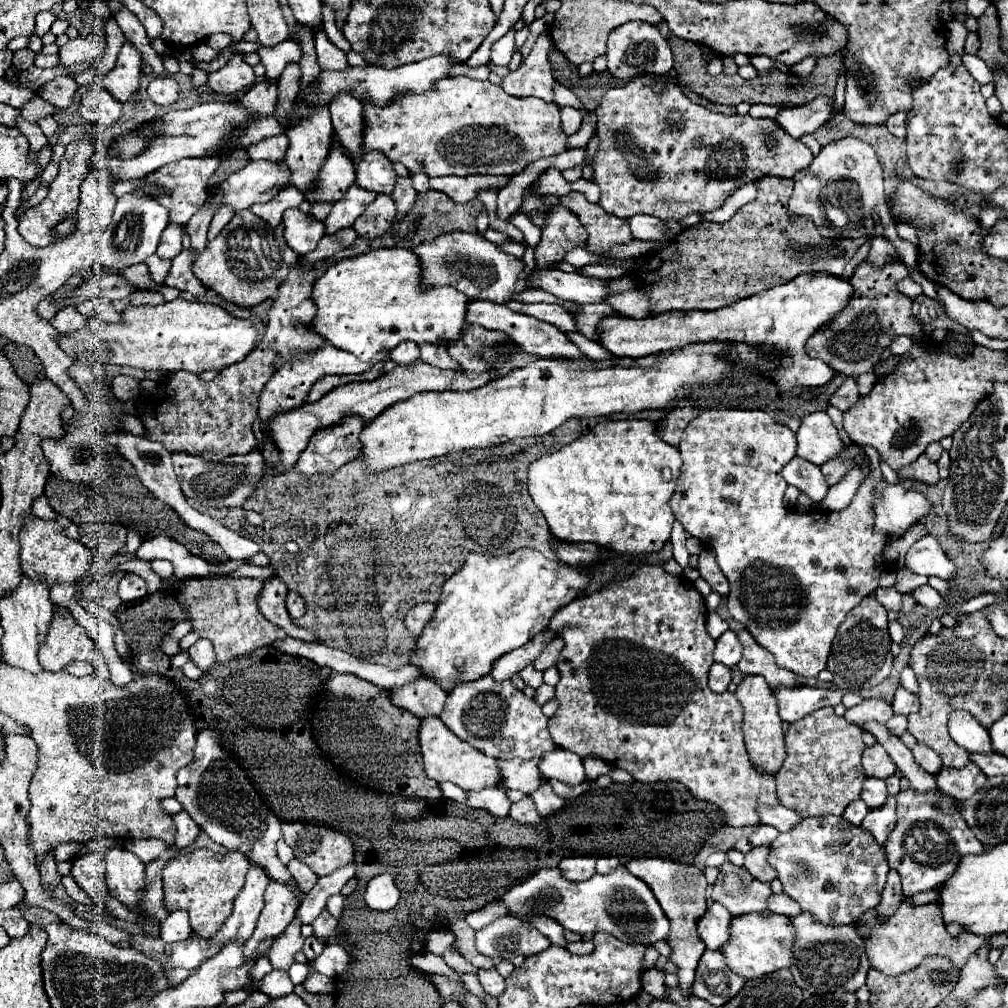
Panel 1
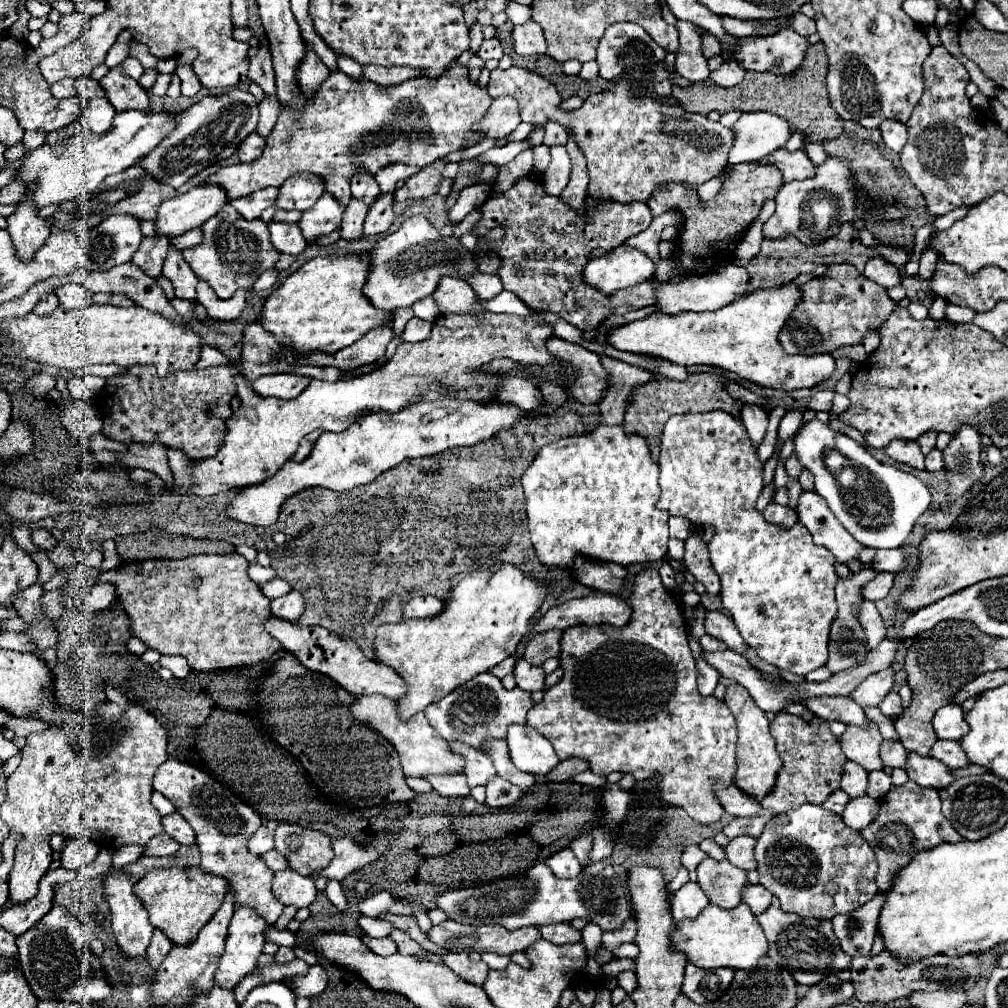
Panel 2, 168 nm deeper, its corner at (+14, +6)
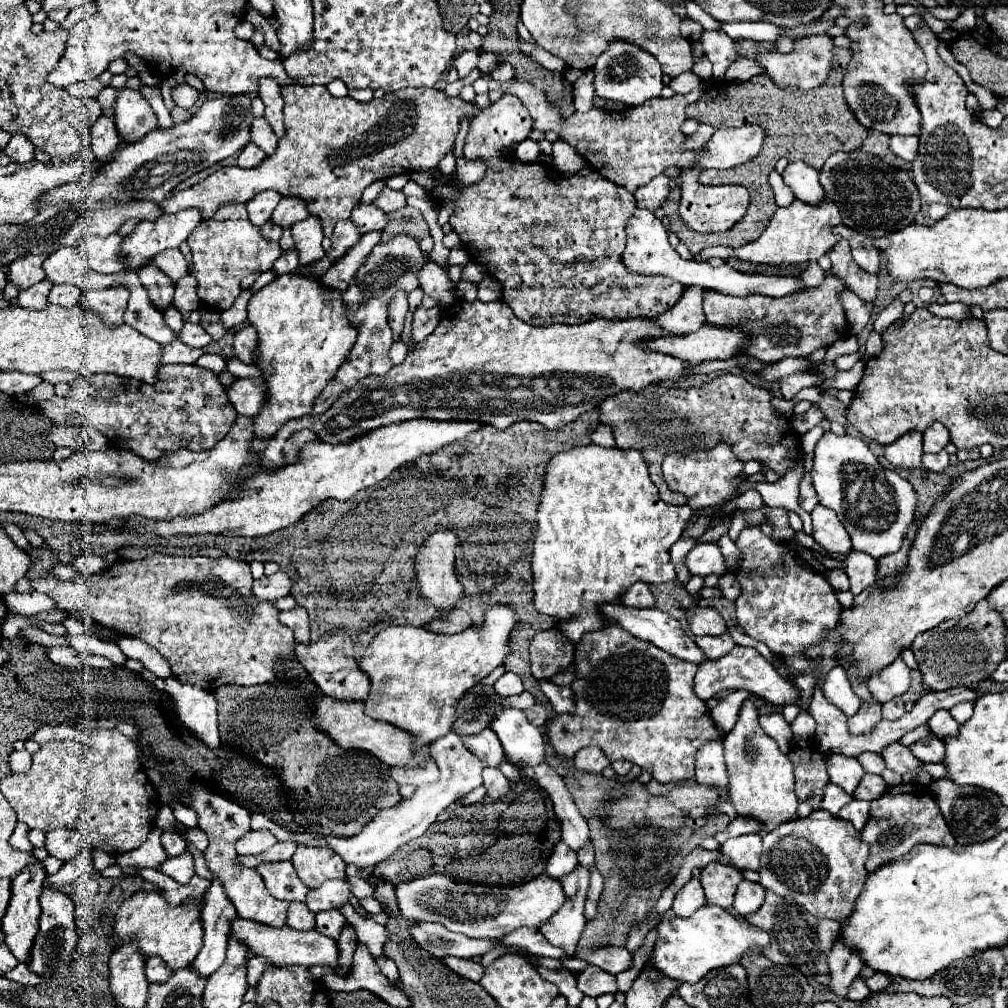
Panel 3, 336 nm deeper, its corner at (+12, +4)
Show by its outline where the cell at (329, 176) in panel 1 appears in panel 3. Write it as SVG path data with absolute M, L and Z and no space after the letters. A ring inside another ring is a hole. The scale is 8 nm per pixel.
M284 196L276 210L272 212L272 222L280 228L290 228L292 224L308 218L310 214L306 212L306 204L300 198L294 196Z

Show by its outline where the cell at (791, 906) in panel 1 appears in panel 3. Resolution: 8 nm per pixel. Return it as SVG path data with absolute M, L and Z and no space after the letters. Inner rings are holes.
M742 880L738 884L736 900L734 900L734 908L738 914L742 914L742 916L752 914L760 908L762 902L764 902L764 888L760 884L754 884L748 880Z

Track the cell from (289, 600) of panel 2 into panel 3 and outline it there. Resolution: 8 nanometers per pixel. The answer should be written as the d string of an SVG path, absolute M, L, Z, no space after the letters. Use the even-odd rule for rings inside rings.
M296 606L294 610L288 612L280 612L280 622L284 626L288 626L294 632L296 642L306 644L310 642L310 628L308 628L308 612L300 606Z

